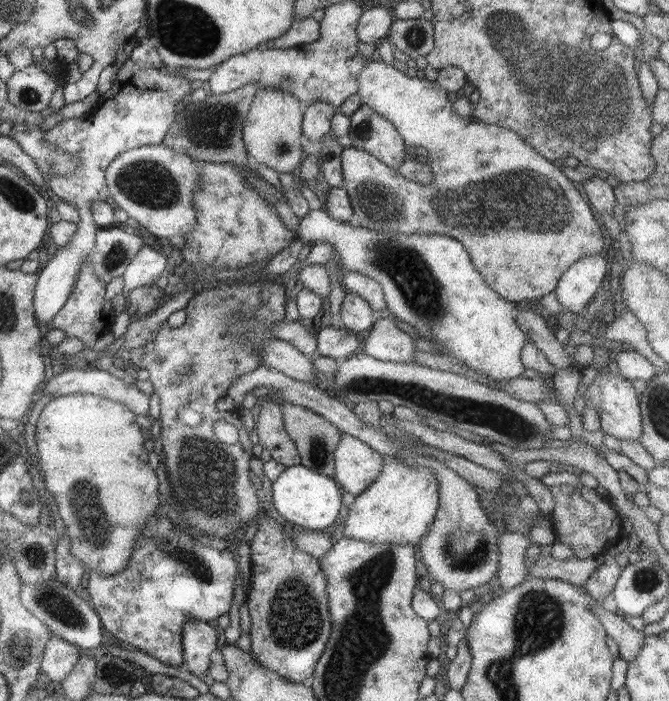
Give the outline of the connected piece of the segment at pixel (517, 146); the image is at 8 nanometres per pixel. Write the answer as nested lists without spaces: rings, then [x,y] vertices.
[[[368,61],[363,67],[363,71],[359,71],[357,75],[357,91],[360,96],[361,105],[368,105],[373,111],[383,118],[387,119],[397,131],[403,144],[406,146],[425,148],[425,164],[429,166],[429,172],[433,174],[433,181],[429,185],[419,185],[413,181],[403,178],[396,169],[389,168],[377,159],[374,159],[369,153],[354,149],[353,147],[344,148],[340,154],[343,182],[341,187],[351,202],[353,208],[352,223],[356,226],[365,226],[374,232],[383,232],[388,236],[394,235],[442,235],[460,242],[467,254],[475,270],[482,276],[485,284],[495,291],[502,299],[510,303],[516,303],[519,300],[539,299],[543,294],[547,294],[557,287],[557,281],[561,277],[561,273],[567,271],[567,267],[573,264],[573,261],[581,259],[587,255],[598,254],[603,246],[603,236],[601,236],[600,228],[591,214],[589,206],[581,198],[581,194],[575,189],[574,182],[570,181],[553,162],[543,158],[541,154],[537,154],[534,148],[529,146],[517,133],[510,131],[508,128],[501,128],[494,124],[487,124],[476,121],[472,118],[472,114],[467,116],[459,116],[451,102],[447,100],[447,92],[443,88],[438,87],[436,81],[429,81],[422,78],[421,75],[408,77],[403,72],[395,69],[393,66],[383,63],[382,61]]]

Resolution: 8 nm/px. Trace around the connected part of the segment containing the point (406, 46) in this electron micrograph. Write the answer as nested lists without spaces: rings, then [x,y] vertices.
[[[420,17],[393,22],[385,38],[393,48],[407,54],[412,61],[425,56],[433,48],[433,36],[431,22]]]

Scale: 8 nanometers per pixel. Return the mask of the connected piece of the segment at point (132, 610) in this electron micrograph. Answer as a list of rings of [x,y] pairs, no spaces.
[[[149,516],[135,536],[133,551],[126,560],[126,566],[112,576],[90,572],[85,584],[84,597],[99,615],[101,624],[120,643],[159,660],[163,666],[180,666],[183,662],[181,628],[187,620],[209,622],[229,612],[233,598],[233,581],[237,573],[237,558],[226,549],[217,550],[204,542],[205,538],[193,538],[190,532],[177,528],[167,518]]]

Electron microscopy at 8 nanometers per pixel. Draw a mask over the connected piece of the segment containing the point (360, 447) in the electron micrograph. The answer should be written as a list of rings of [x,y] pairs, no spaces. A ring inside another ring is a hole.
[[[341,432],[333,457],[334,482],[353,497],[364,492],[382,470],[381,455],[353,436]]]

